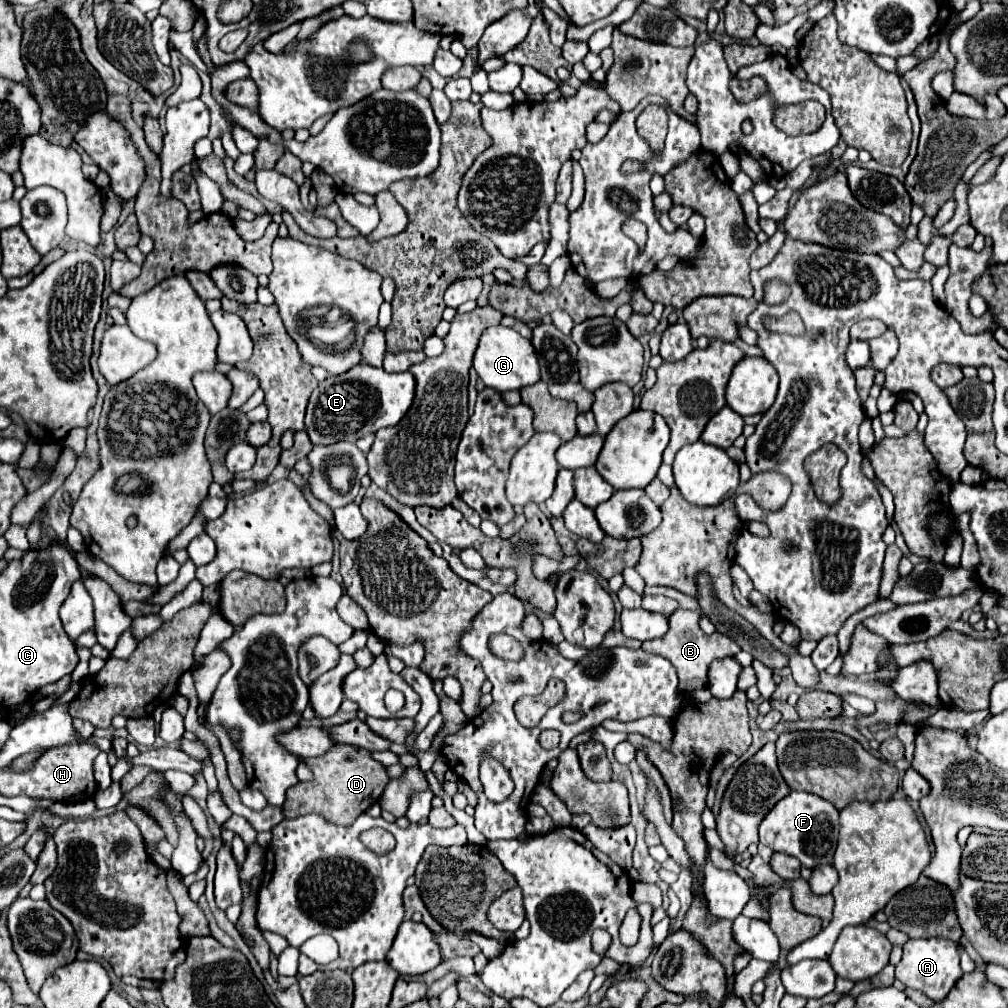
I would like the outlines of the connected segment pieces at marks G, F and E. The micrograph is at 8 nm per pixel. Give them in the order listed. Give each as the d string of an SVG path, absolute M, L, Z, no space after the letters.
M494 325L484 329L478 349L474 353L474 369L478 377L486 383L486 387L494 387L498 391L510 391L510 389L522 389L530 383L536 383L540 377L538 357L530 343L530 339L524 339L516 331L504 325Z
M790 791L784 799L780 799L774 809L764 817L760 823L760 843L768 845L774 851L786 853L796 857L804 867L818 867L832 863L836 843L838 843L838 809L812 793L802 793L802 791Z
M360 363L342 375L328 377L314 389L308 403L306 431L310 441L314 445L330 445L338 441L354 443L382 427L392 427L412 405L414 387L416 381L412 373L386 373L380 367L366 367L366 363Z

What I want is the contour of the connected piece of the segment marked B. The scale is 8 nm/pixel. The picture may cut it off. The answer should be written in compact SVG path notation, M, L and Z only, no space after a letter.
M676 609L670 617L668 617L668 631L666 635L658 637L658 639L650 639L646 643L642 643L642 647L650 653L662 655L666 659L670 659L670 663L676 667L678 671L678 679L680 679L680 691L692 691L692 689L702 689L708 683L708 667L714 659L724 659L724 657L734 657L736 653L740 653L740 647L732 641L726 639L726 635L706 635L702 633L702 629L698 627L698 619L700 613L698 611L688 611L688 609Z

